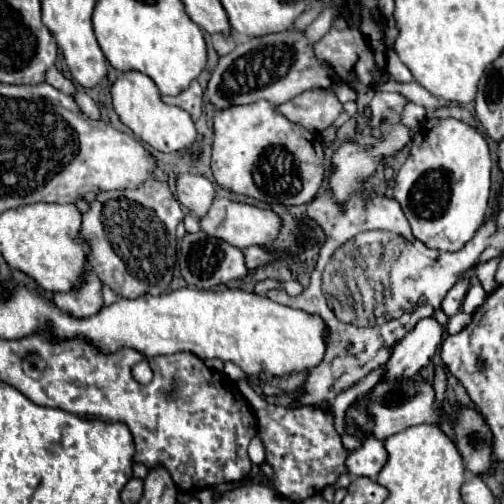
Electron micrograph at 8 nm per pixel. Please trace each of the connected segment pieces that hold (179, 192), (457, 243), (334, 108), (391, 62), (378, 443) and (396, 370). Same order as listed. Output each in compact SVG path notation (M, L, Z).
M178 174L176 176L176 198L180 204L184 204L194 216L202 218L212 200L214 200L214 186L208 178L198 174Z
M454 118L424 122L414 134L410 156L394 178L394 200L406 214L412 234L428 248L448 252L460 250L482 226L490 190L492 156L488 142L474 128Z
M306 90L290 102L278 106L278 110L294 124L300 124L312 132L326 130L342 112L342 104L330 90Z
M388 50L388 66L386 66L386 70L396 82L412 82L414 80L410 70L400 62L400 58L398 58L398 54L394 50Z
M366 438L358 450L348 454L346 470L352 476L364 476L364 478L376 480L386 460L388 460L388 454L386 454L384 442L376 438Z
M434 316L422 318L412 332L408 332L394 348L390 360L386 362L386 376L384 380L398 380L398 378L410 378L424 368L438 344L442 342L444 326L438 324Z

